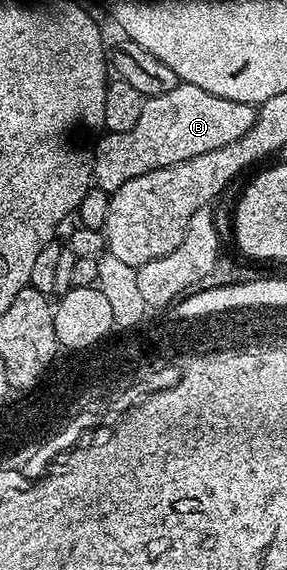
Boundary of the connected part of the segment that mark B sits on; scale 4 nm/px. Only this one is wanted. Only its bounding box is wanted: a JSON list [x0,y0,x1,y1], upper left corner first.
[91,82,256,193]

